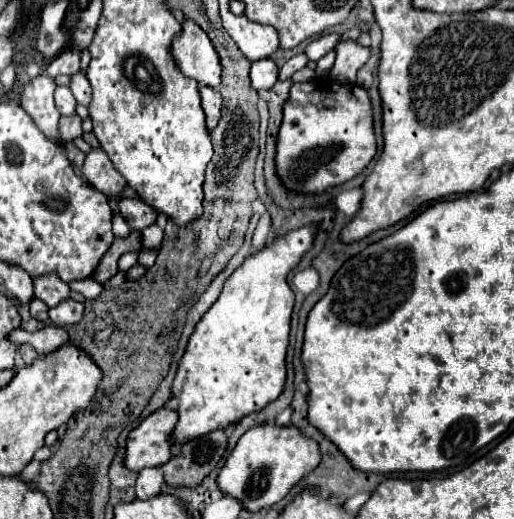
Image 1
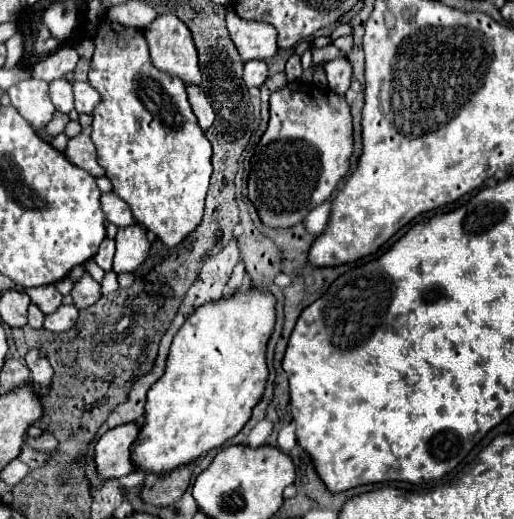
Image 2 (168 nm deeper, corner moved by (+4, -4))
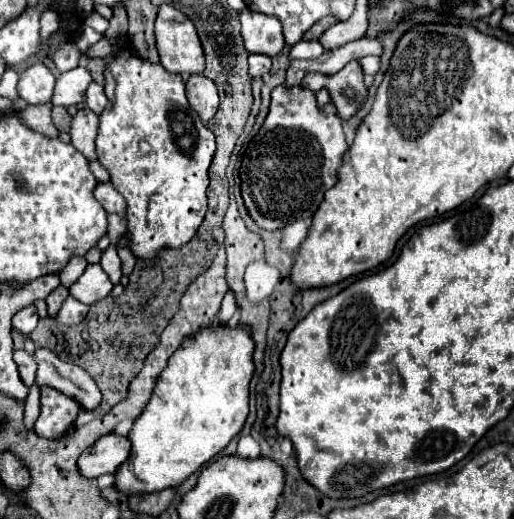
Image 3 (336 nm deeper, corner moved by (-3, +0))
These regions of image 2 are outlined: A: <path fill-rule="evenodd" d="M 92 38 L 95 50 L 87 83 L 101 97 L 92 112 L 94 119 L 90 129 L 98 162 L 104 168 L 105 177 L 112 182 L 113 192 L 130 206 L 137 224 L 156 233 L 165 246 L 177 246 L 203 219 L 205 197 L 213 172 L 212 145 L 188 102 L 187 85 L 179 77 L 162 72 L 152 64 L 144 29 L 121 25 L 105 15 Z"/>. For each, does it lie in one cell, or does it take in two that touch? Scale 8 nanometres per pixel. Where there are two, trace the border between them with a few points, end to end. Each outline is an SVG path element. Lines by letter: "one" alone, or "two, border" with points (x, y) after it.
A: one

